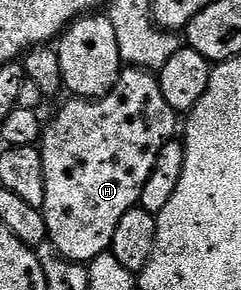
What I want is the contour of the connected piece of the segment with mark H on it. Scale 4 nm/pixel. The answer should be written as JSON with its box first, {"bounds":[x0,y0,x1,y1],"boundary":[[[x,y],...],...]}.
{"bounds":[38,67,177,265],"boundary":[[[124,67],[123,71],[119,73],[119,80],[113,86],[113,90],[109,90],[107,96],[71,98],[68,101],[68,104],[48,124],[46,121],[45,127],[41,132],[41,143],[38,145],[38,149],[45,166],[45,202],[41,211],[45,218],[48,241],[55,248],[55,251],[66,260],[86,265],[110,249],[113,242],[113,234],[117,234],[117,222],[121,222],[121,218],[125,218],[125,214],[129,209],[139,204],[141,190],[153,170],[157,154],[165,147],[167,141],[176,135],[175,120],[177,120],[177,113],[171,109],[169,102],[165,102],[165,96],[161,94],[158,75],[154,71],[140,67]]]}

